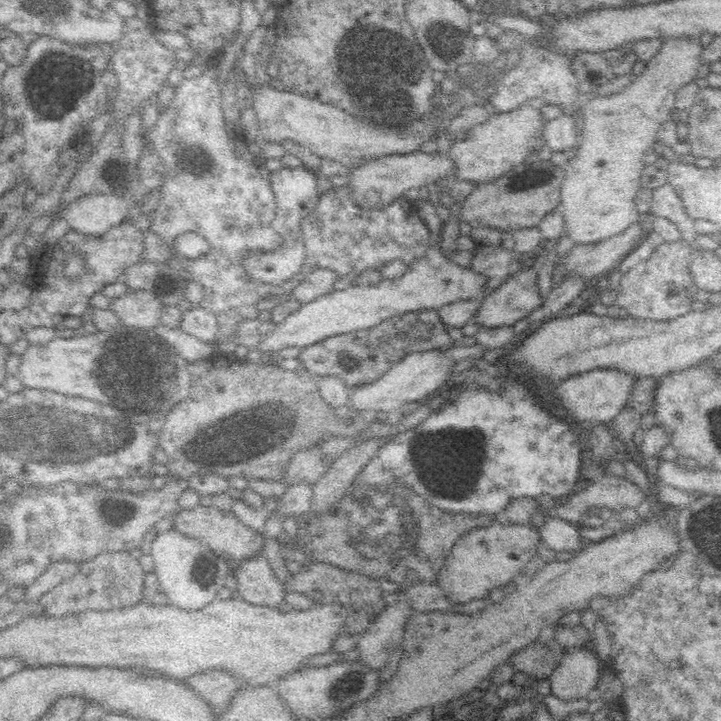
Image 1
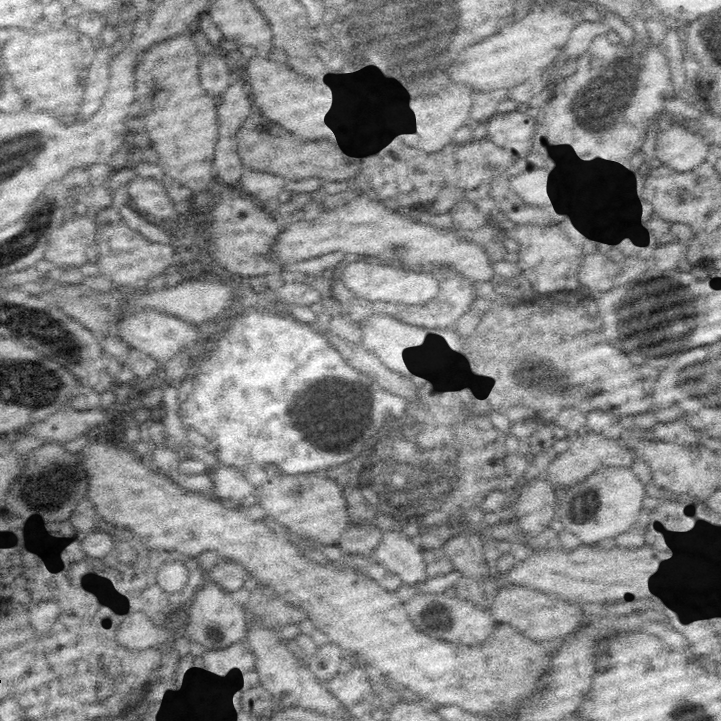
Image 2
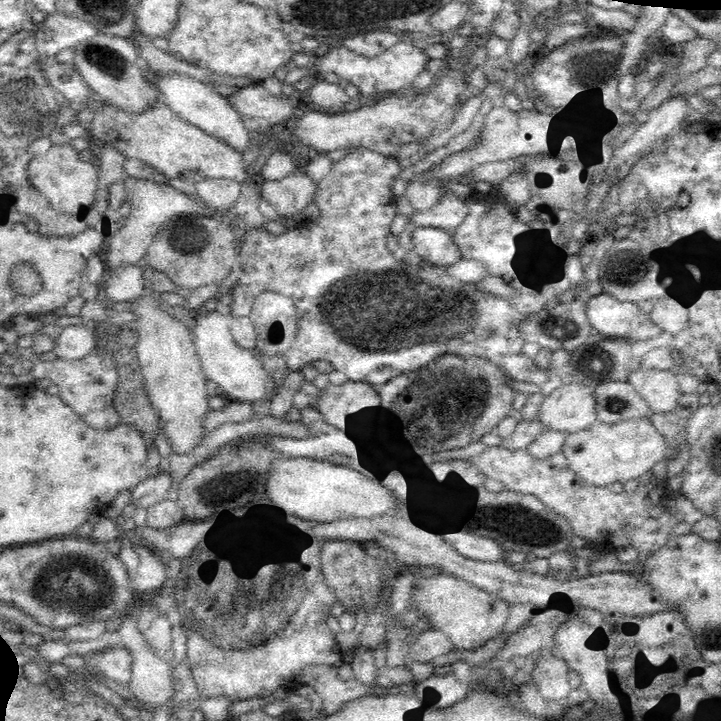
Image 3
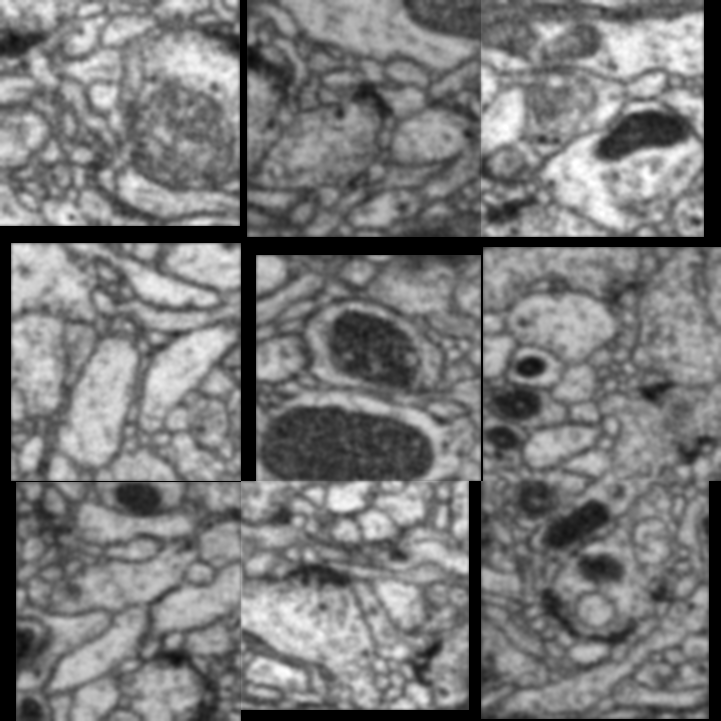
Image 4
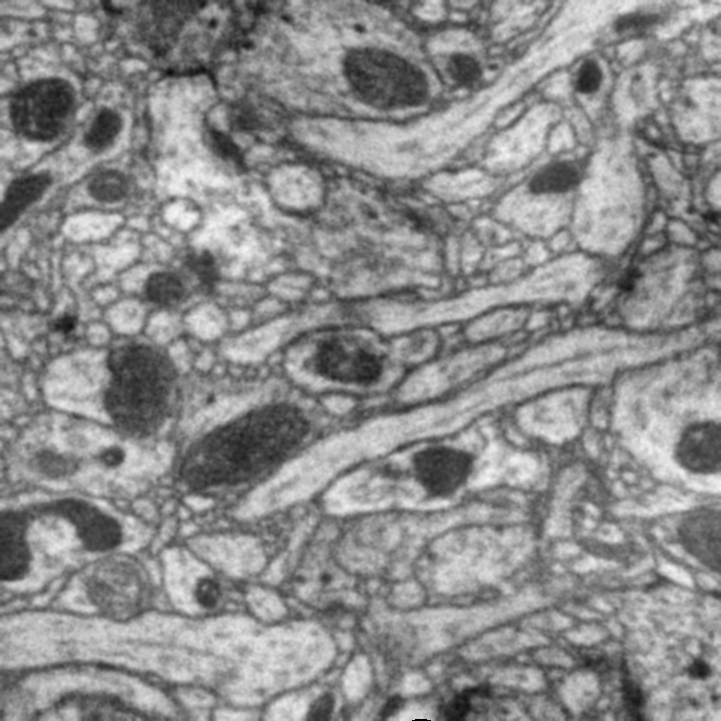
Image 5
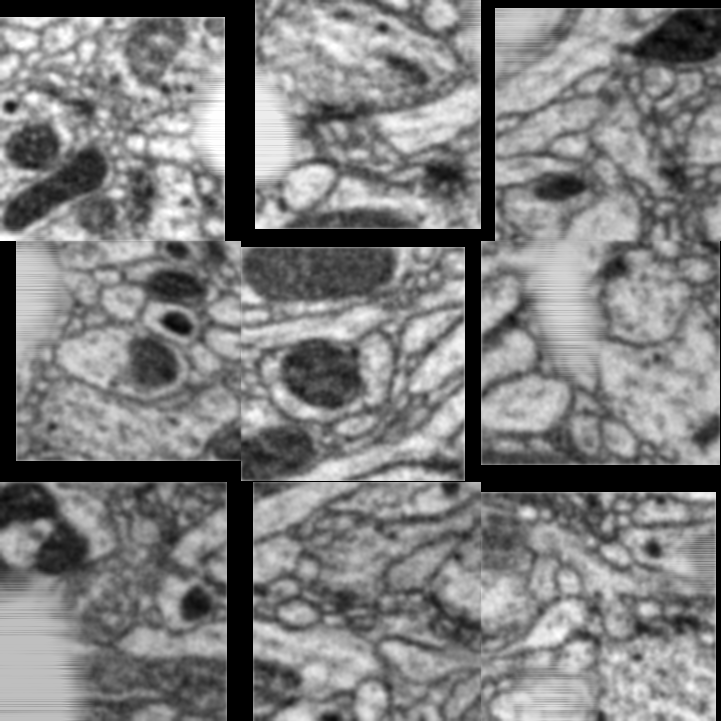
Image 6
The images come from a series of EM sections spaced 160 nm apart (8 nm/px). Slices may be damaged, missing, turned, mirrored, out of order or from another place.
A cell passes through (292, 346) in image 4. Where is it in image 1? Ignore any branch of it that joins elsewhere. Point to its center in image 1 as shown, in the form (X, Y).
(515, 299)

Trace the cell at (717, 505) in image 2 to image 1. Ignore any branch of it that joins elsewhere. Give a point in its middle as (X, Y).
(60, 571)

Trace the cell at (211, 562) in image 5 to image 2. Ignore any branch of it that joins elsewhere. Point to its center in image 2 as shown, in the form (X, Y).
(595, 451)

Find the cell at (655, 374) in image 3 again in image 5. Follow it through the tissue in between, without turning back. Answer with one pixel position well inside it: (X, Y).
(127, 316)

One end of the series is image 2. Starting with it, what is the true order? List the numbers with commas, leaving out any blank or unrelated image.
2, 1, 5, 6, 4, 3

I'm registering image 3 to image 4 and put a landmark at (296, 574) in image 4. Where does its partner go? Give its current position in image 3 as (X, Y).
(389, 160)

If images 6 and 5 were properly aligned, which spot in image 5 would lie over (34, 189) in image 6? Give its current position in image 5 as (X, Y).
(44, 167)

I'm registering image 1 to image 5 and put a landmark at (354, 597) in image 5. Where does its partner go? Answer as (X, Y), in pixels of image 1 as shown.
(363, 598)

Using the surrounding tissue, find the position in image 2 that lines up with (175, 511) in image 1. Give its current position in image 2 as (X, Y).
(618, 457)

